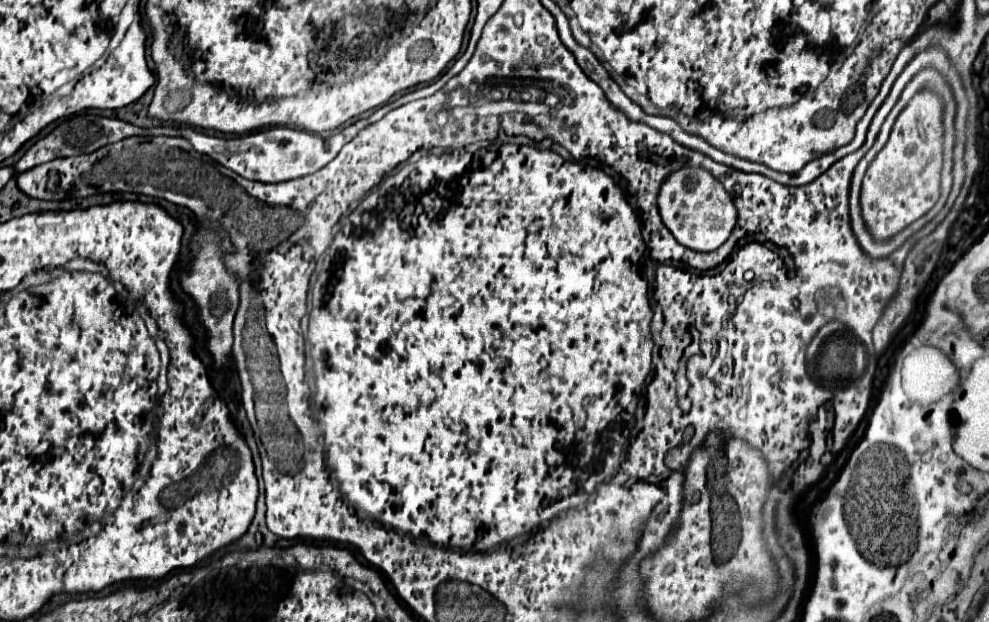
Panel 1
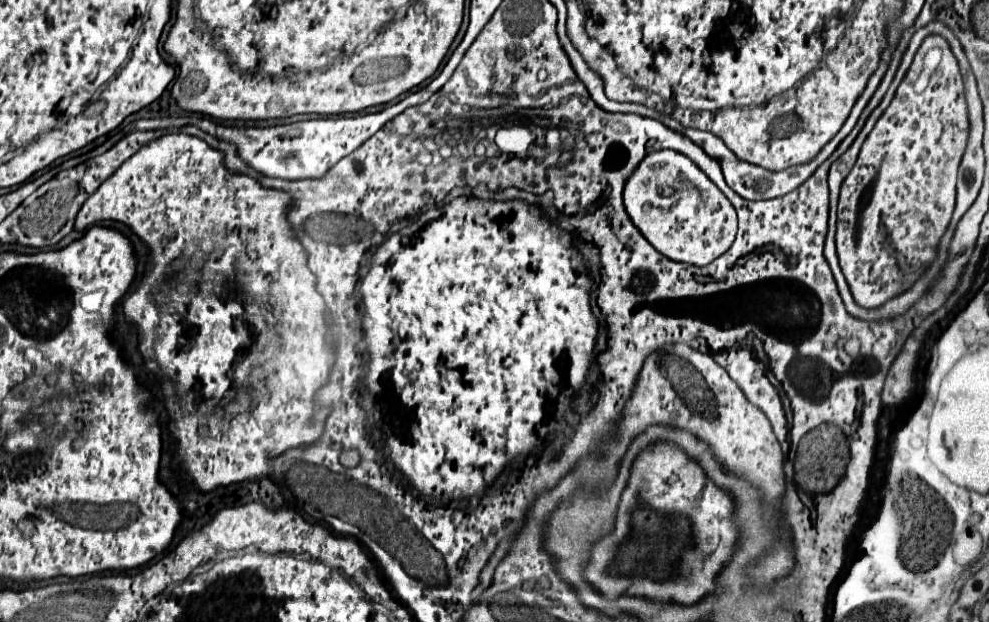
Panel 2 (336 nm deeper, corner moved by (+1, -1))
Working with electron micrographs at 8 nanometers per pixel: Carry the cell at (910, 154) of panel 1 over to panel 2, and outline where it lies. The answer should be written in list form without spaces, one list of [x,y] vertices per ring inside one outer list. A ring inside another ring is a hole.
[[[927,36],[917,50],[915,60],[907,76],[903,78],[891,106],[877,120],[875,128],[871,130],[859,152],[857,164],[841,186],[835,242],[839,266],[849,282],[851,294],[857,304],[865,308],[881,306],[885,300],[897,296],[907,286],[911,286],[919,278],[921,270],[925,270],[935,258],[937,242],[943,236],[955,208],[955,178],[967,146],[967,132],[967,104],[963,98],[963,80],[957,60],[951,54],[949,44],[943,36]],[[931,48],[941,48],[943,58],[933,72],[929,86],[921,94],[915,94],[913,84],[923,68],[923,56]]]

